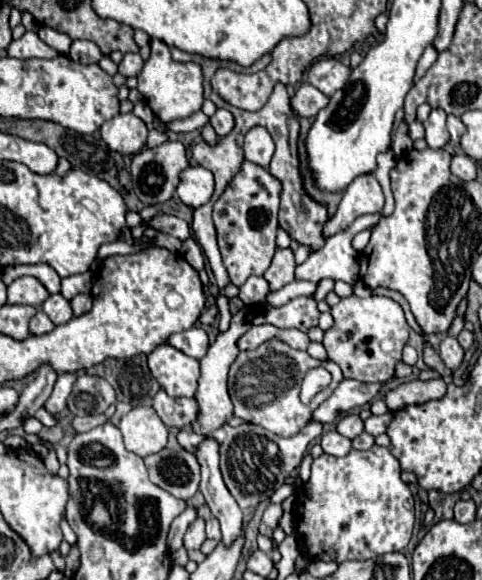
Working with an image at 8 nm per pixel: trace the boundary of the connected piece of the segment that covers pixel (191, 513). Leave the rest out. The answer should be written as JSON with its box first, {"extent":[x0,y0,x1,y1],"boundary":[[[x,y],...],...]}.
{"extent":[167,506,197,552],"boundary":[[[187,506],[187,510],[181,512],[181,514],[173,520],[171,530],[169,530],[169,540],[167,540],[167,544],[169,544],[169,552],[175,552],[177,548],[183,546],[185,530],[187,530],[187,526],[189,526],[195,518],[197,518],[197,510],[195,510],[193,506]]]}

